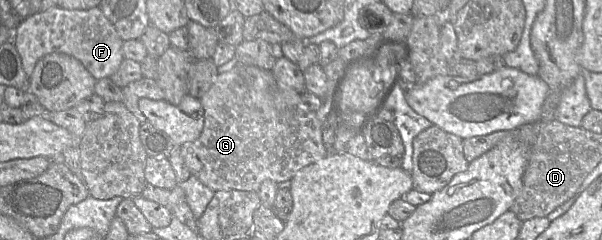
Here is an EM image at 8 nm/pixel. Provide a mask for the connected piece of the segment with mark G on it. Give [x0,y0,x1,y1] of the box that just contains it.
[180,63,327,191]

